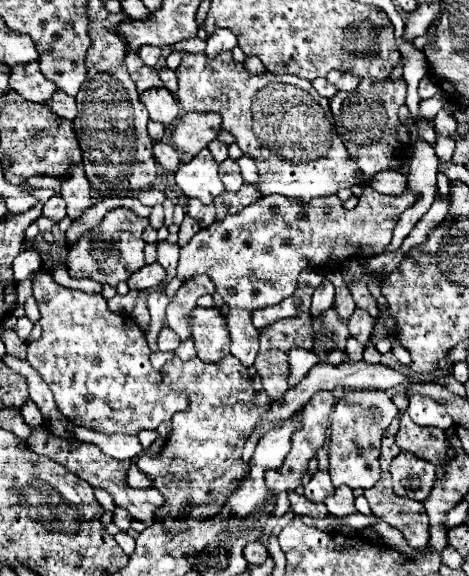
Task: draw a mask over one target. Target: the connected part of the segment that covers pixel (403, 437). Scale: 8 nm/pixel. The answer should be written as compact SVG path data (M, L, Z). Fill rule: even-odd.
M402 412L400 418L396 444L400 446L400 450L408 450L424 460L430 460L432 464L438 464L446 456L444 432L438 428L424 428L414 424L406 412Z

